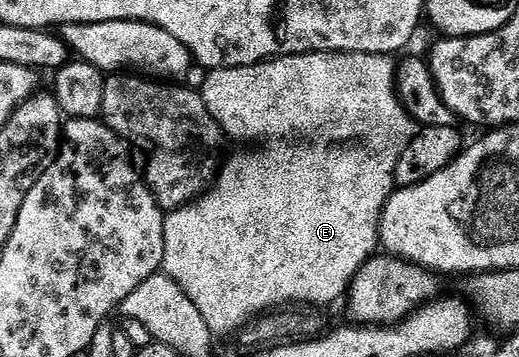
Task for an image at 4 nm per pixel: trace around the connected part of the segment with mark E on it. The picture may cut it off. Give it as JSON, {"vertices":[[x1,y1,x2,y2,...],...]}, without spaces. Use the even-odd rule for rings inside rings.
{"vertices":[[305,53,277,58,272,68,274,89,233,89,230,85,236,84,239,77,234,71,210,71,205,74,206,82,200,86,203,103,218,121,223,134,229,140,231,137,234,141,243,141,250,145,250,150,247,153,238,153,231,159,230,166,221,170,216,184,209,192,189,205,166,213,162,269,167,277,171,277,180,286,184,295,188,295,192,303,196,303,196,311,204,315,204,323,208,323,211,333,215,335,234,332,237,334,255,319,279,307,327,307,326,305,340,300,341,297,343,300,347,296,350,282,362,270,362,264,379,252,382,212,385,211,390,196,396,192,394,176,400,173,400,166,410,148,410,142,416,136,416,122,406,113,398,95,398,70,393,56,384,53],[266,273,282,274,275,285,270,285,270,277]]}

